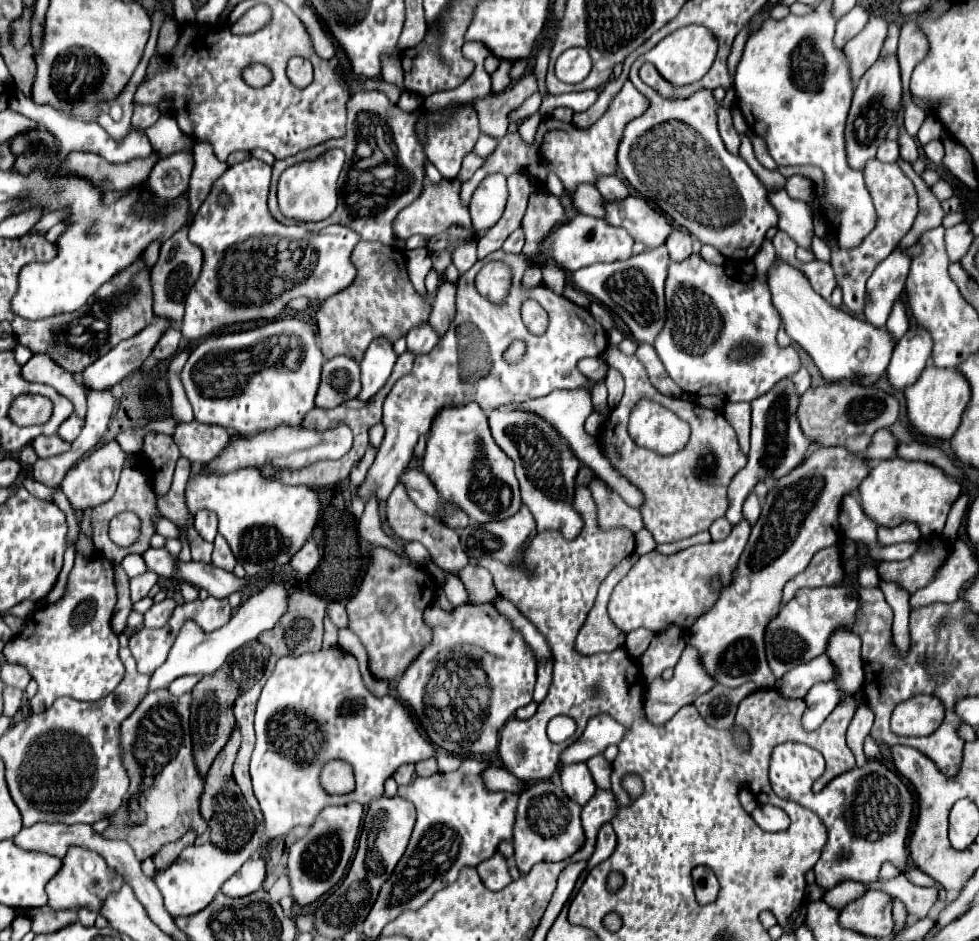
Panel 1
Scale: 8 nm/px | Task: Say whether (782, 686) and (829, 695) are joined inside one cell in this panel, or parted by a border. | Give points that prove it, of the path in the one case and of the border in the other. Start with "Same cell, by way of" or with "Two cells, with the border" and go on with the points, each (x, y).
Two cells, with the border (804, 699), (807, 695), (807, 692), (809, 692), (809, 690), (815, 684), (821, 682), (835, 681)

